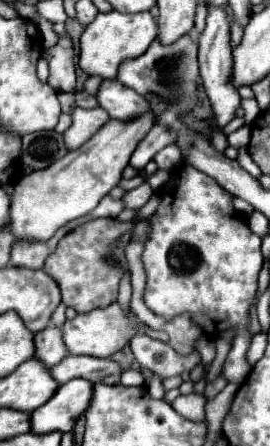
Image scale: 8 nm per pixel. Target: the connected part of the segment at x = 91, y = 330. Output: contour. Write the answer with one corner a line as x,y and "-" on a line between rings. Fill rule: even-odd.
114,301
112,305
108,305
104,309
94,309
90,313
76,315
72,321
64,323
62,333
64,333
64,341
66,341
66,347
68,347
68,353
72,353
72,355
90,355
90,357
110,357
116,351
122,351
130,343
130,339
134,335
138,335
138,333
144,333
144,335
148,335
152,339
166,341
166,333
154,331
154,329
150,329
144,323
140,323
140,325
134,323
126,315
126,311
120,307
118,301
-
126,323
128,323
128,337
126,337

